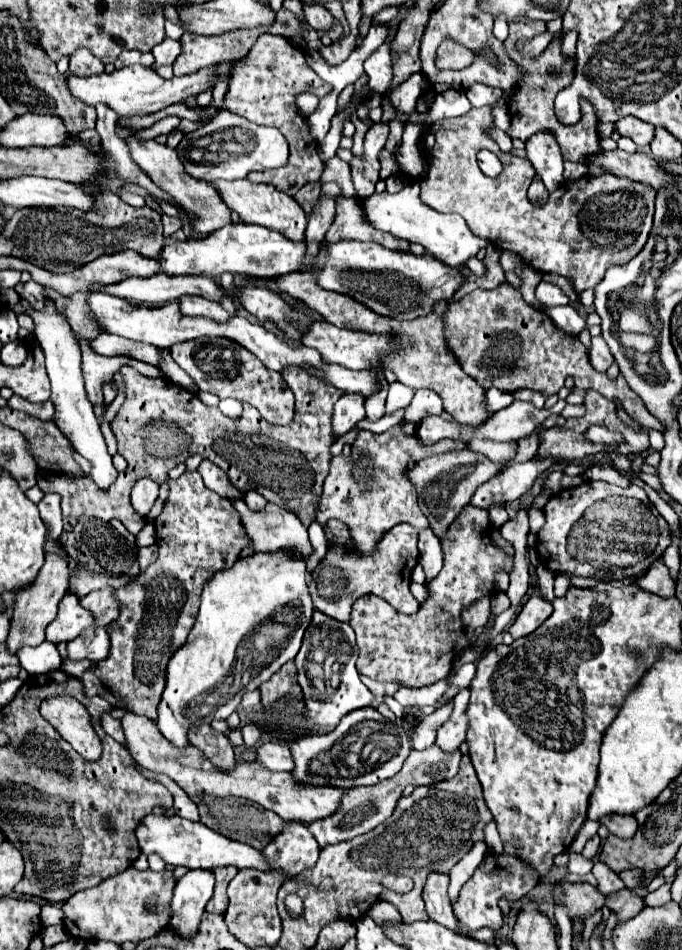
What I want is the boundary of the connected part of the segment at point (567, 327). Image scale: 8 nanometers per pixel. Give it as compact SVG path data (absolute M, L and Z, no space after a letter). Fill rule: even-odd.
M556 306L548 308L548 316L556 322L560 330L566 334L580 334L586 328L586 322L578 316L578 312L572 306Z

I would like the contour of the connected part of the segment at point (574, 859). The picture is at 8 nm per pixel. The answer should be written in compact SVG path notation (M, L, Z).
M570 850L570 862L568 862L568 872L570 874L578 874L578 876L586 876L592 870L594 862L586 860L580 852Z

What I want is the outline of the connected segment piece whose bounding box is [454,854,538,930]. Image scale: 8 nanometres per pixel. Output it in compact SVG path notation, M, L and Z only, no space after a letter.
M490 854L478 866L474 876L462 886L460 898L454 904L454 914L456 914L458 922L468 930L478 930L482 926L500 928L502 926L502 910L498 906L498 900L502 896L506 896L510 906L514 906L514 902L520 900L522 896L526 896L536 884L538 884L538 876L534 876L534 868L530 868L530 864L522 864L522 860L508 858L508 856L502 856L502 864L498 864L496 856Z

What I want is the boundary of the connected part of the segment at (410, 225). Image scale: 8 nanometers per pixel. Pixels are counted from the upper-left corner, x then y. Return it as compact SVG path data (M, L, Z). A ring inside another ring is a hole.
M414 182L406 184L404 190L400 190L396 194L390 194L390 192L372 194L362 204L364 204L366 218L372 222L372 226L376 226L378 230L390 232L398 238L404 238L408 242L422 244L428 254L432 254L434 258L438 258L444 264L450 264L454 268L466 264L470 258L474 258L478 254L480 248L484 248L488 244L486 240L472 234L472 230L468 228L468 224L464 222L462 216L442 214L442 212L436 212L430 206L422 204L422 200L418 196L418 184L414 184Z

